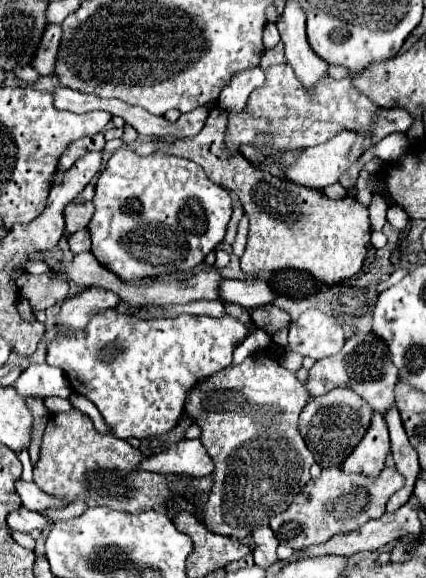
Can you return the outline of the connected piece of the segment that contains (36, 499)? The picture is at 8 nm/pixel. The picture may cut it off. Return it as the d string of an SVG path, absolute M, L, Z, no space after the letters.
M24 479L16 481L16 491L22 499L22 505L30 511L44 511L44 509L64 509L66 501L46 495L44 491L38 489L36 483L28 483Z

